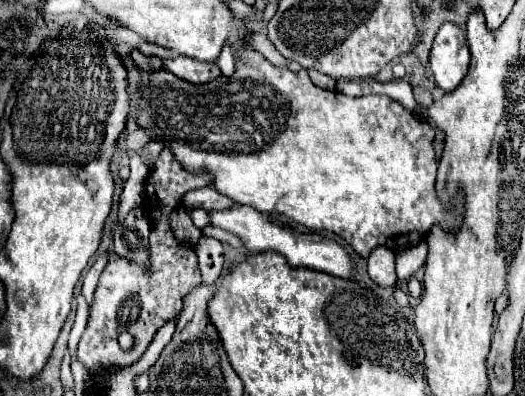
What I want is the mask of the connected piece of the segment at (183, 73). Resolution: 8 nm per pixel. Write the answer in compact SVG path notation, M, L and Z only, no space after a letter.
M184 55L166 59L164 69L168 69L176 77L180 77L180 79L184 79L188 83L194 83L194 85L214 81L216 77L220 77L220 69L218 69L216 63L202 63L202 61L184 57Z

